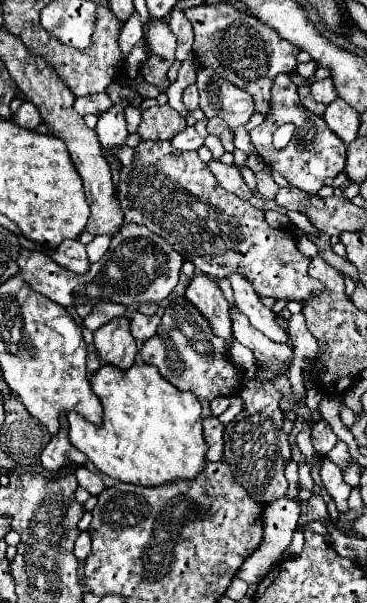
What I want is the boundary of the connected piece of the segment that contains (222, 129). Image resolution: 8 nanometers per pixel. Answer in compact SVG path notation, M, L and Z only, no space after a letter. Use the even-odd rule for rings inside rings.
M211 118L207 122L207 130L209 130L209 134L215 134L221 140L221 144L223 144L223 148L227 152L235 150L235 146L233 146L233 132L221 118Z

